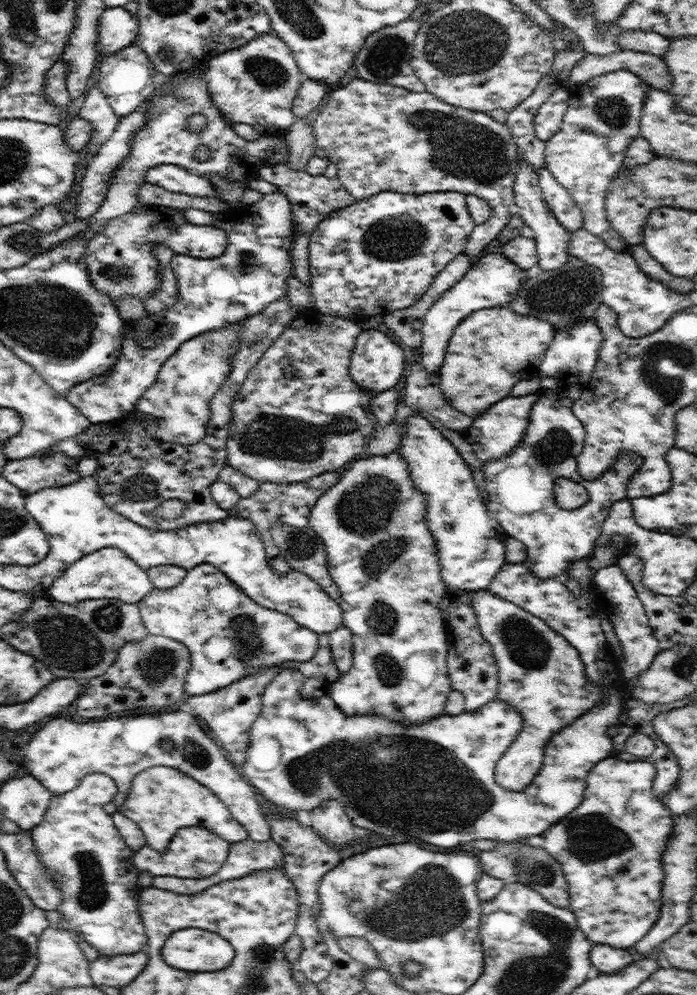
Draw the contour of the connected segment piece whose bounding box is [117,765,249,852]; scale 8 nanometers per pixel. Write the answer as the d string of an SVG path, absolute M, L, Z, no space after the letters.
M156 765L139 772L132 781L128 798L117 810L138 824L140 830L144 833L145 842L150 847L154 847L157 852L168 849L168 843L178 830L192 826L204 826L204 828L212 830L216 836L220 836L222 840L226 840L230 844L249 838L246 828L232 816L230 809L226 807L214 791L194 780L194 777L190 777L190 775L186 775L170 766Z

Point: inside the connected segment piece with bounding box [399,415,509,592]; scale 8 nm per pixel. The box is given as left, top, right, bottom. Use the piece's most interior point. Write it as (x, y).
(471, 544)

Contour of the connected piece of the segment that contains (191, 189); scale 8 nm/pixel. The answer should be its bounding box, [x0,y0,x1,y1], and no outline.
[146,164,216,196]

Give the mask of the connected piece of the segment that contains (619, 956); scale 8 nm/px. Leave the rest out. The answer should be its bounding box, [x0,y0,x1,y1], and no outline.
[590,944,637,974]

